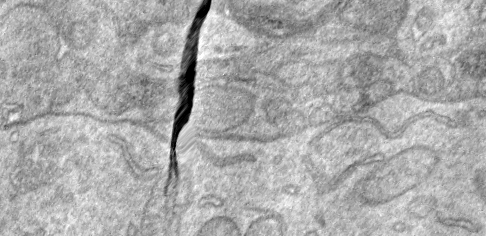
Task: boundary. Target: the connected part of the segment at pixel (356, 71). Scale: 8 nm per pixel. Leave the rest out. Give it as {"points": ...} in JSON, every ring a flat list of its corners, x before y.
{"points":[[359,55,341,65,341,87,366,87,381,79,382,59]]}

